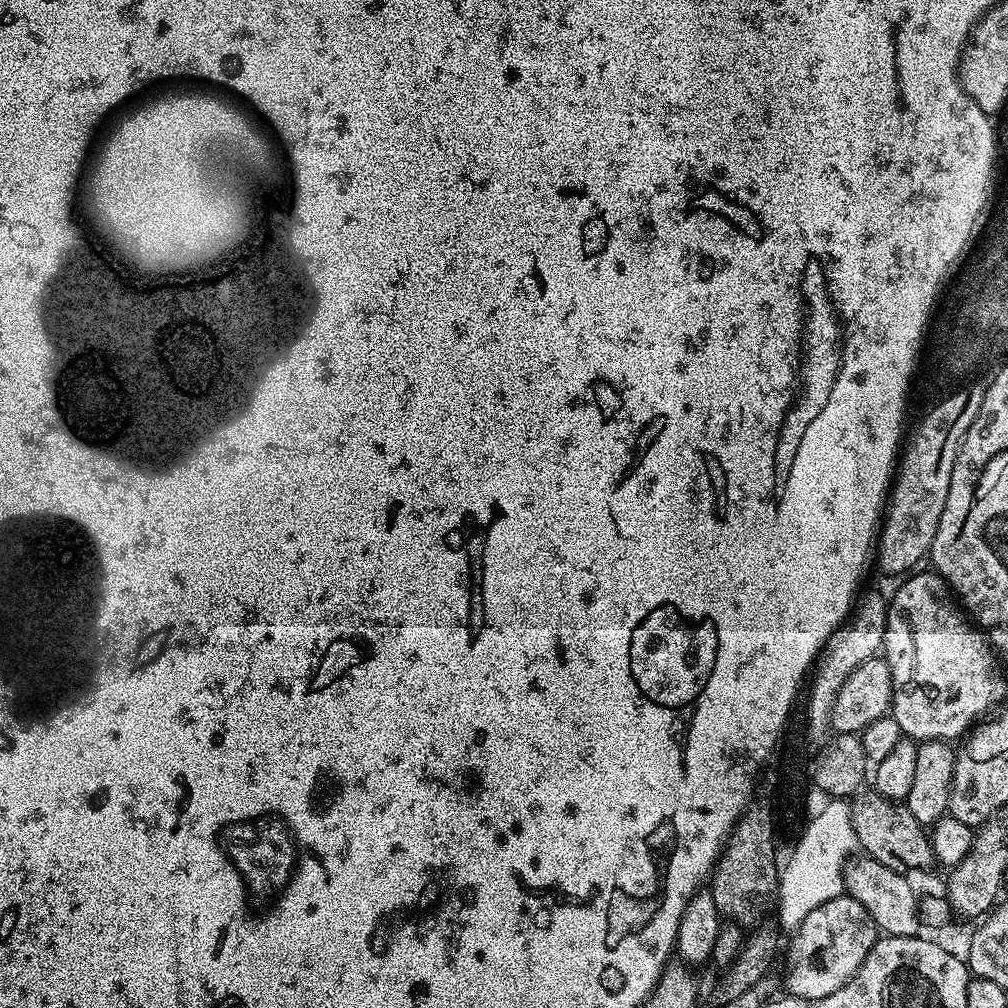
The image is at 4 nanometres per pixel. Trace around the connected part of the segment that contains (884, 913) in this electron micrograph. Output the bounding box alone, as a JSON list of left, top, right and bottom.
[844,854,922,936]

